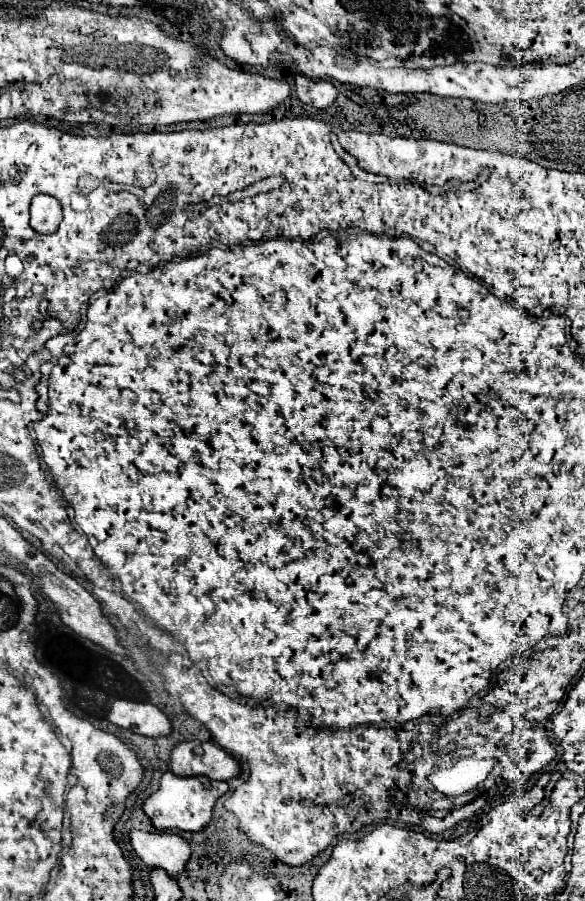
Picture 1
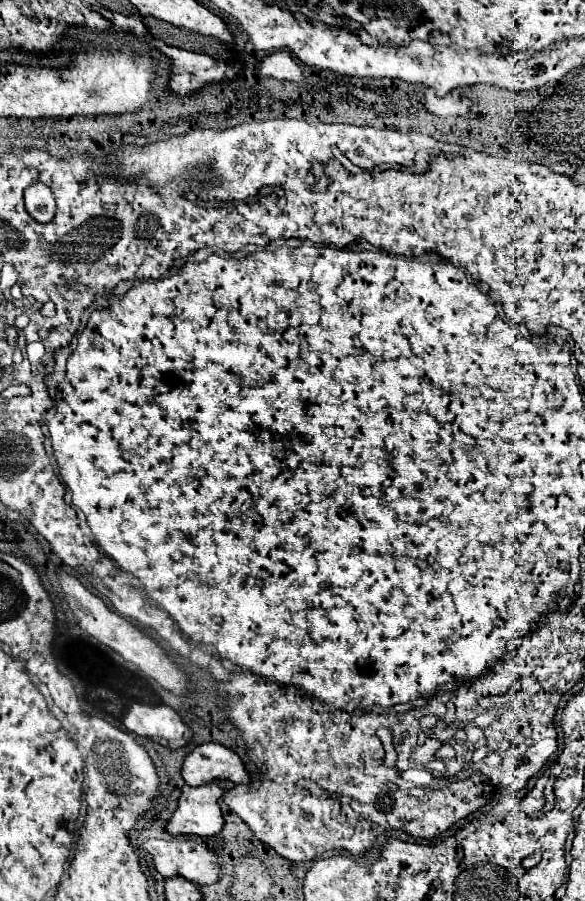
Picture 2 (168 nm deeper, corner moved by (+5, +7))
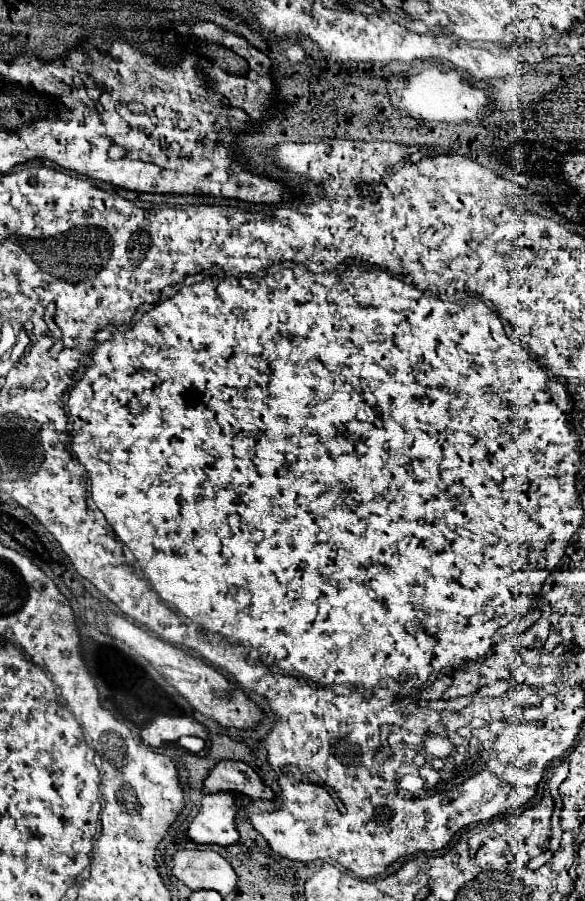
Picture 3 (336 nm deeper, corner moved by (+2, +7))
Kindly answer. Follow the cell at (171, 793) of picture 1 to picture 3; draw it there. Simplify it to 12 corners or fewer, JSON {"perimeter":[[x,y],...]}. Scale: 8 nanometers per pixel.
{"perimeter":[[230,793],[204,795],[188,837],[228,847],[240,835]]}

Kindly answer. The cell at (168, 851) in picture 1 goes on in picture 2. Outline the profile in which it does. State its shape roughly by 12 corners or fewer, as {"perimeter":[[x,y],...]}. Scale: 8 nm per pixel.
{"perimeter":[[145,839],[163,877],[219,879],[219,859],[191,839]]}

